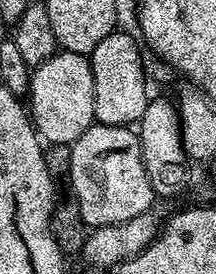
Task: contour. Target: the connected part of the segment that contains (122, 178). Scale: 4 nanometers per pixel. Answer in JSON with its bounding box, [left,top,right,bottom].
[67,122,154,229]

